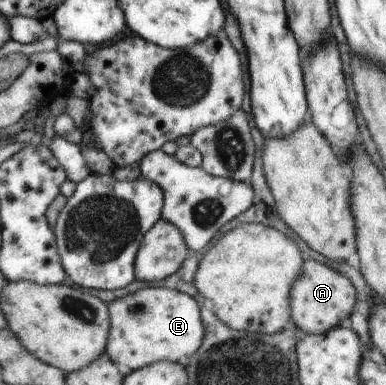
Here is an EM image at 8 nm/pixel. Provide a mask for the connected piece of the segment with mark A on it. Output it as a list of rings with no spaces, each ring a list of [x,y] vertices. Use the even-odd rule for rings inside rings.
[[[310,258],[305,259],[305,271],[301,271],[289,295],[289,299],[293,299],[293,323],[309,335],[325,335],[327,331],[337,327],[339,319],[342,321],[347,315],[351,315],[357,297],[351,280]]]

